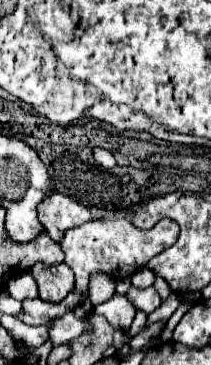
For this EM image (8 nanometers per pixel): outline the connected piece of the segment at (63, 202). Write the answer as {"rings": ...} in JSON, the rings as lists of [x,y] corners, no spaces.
{"rings":[[[52,193],[50,197],[46,197],[40,203],[38,215],[40,215],[40,221],[46,229],[46,233],[52,237],[52,241],[60,243],[66,229],[84,225],[86,221],[92,221],[92,219],[100,219],[106,215],[106,211],[96,209],[96,213],[94,213],[92,209],[86,209],[84,205],[72,201],[70,197],[62,195],[62,193]]]}

